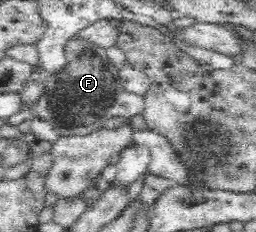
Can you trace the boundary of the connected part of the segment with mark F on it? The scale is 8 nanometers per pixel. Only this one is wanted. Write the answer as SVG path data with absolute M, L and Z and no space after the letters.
M74 38L67 42L64 56L66 64L48 79L49 87L34 106L35 116L50 122L58 135L70 136L91 134L104 128L108 120L126 112L115 100L115 90L125 90L116 77L119 70L110 63L103 48Z

